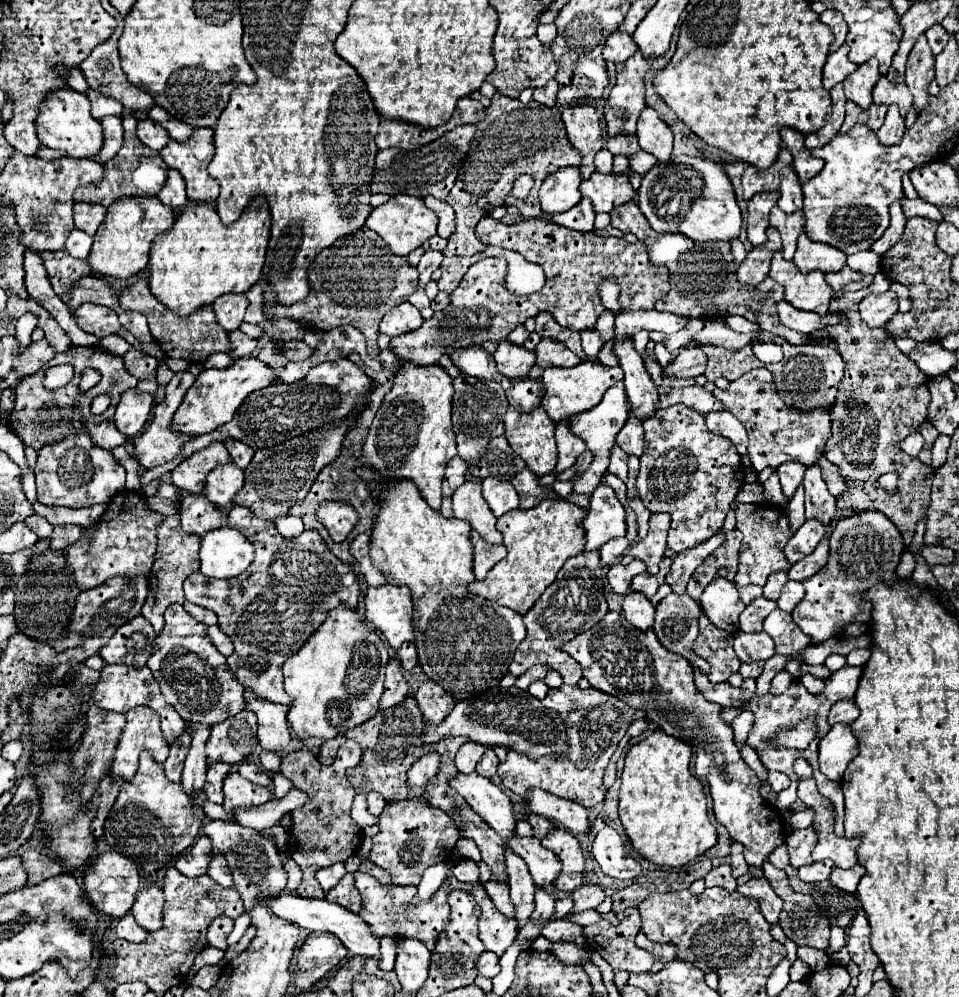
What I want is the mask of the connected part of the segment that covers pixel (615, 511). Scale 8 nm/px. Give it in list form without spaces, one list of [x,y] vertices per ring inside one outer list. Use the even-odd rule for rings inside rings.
[[[599,483],[591,495],[589,515],[585,517],[585,547],[583,551],[597,551],[603,543],[625,537],[625,509],[607,483]]]

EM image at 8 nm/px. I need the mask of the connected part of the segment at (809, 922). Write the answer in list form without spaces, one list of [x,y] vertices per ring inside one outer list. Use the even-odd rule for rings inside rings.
[[[771,863],[763,865],[763,873],[771,883],[773,891],[783,899],[783,911],[779,925],[783,927],[785,935],[795,941],[797,945],[827,949],[829,945],[829,921],[827,917],[815,907],[811,895],[795,893],[783,871],[775,869]]]

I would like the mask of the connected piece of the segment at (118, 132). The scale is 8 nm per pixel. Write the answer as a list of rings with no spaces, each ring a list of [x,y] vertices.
[[[119,115],[103,117],[101,125],[103,125],[105,141],[103,141],[103,151],[99,151],[99,155],[95,155],[95,159],[99,159],[99,163],[107,163],[123,147],[123,125],[121,125]]]

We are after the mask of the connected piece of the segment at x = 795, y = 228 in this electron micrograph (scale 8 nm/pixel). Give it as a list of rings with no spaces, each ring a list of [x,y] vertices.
[[[773,207],[771,209],[771,227],[779,229],[781,239],[783,239],[783,257],[787,261],[791,261],[793,255],[795,255],[797,237],[805,229],[805,215],[803,215],[803,211],[795,211],[795,213],[787,215],[779,207]]]

